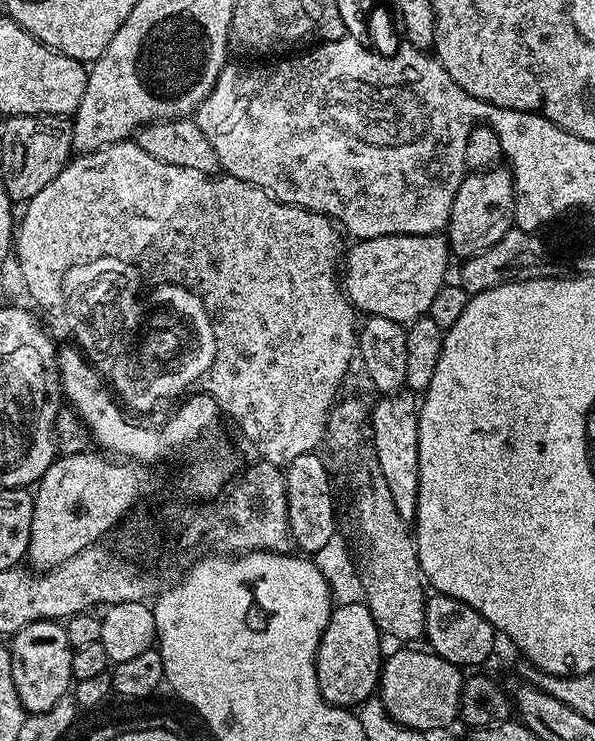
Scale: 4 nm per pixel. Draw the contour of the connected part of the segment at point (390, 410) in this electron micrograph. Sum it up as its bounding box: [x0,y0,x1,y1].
[370,390,418,522]

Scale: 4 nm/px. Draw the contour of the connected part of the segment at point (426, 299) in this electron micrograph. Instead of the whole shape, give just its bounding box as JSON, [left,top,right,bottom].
[342,234,450,326]

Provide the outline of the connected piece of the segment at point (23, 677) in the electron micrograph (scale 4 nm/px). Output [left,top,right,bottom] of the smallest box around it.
[10,620,73,713]

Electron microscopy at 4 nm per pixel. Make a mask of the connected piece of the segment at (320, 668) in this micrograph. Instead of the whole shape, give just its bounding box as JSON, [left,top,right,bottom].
[316,602,382,710]

